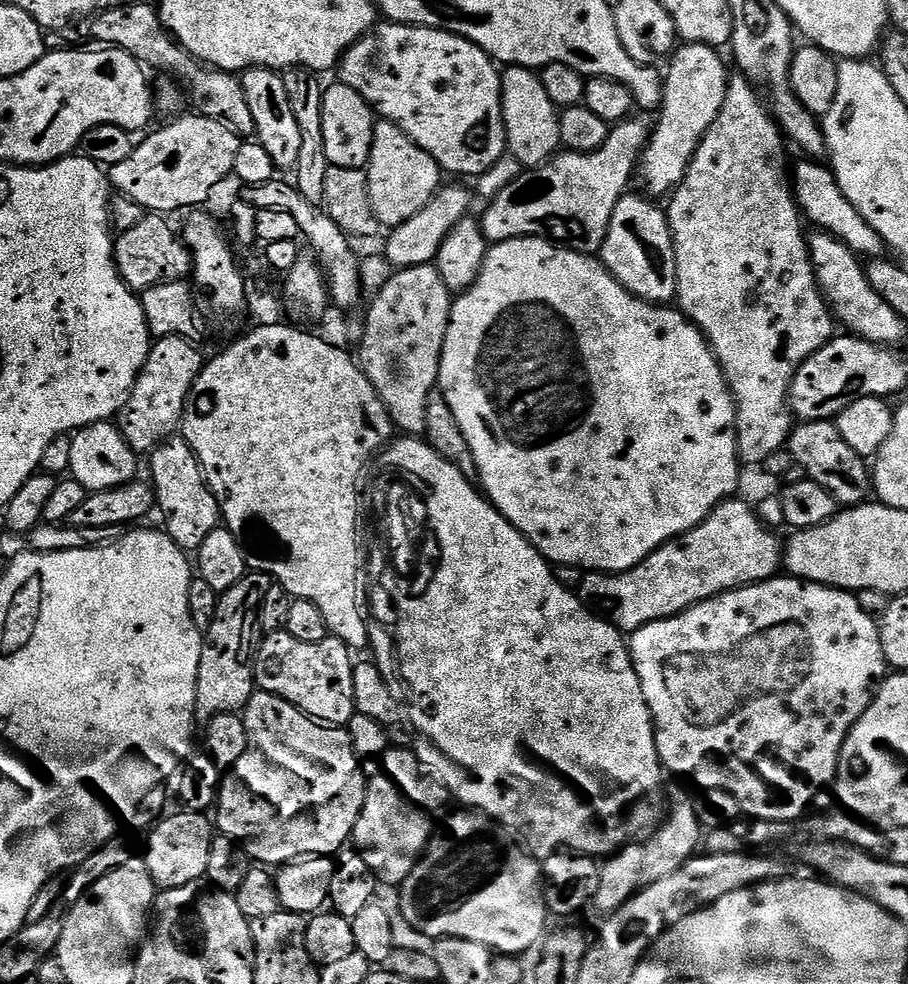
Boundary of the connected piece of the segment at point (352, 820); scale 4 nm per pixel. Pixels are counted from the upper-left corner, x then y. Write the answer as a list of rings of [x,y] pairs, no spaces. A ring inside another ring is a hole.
[[[259,690],[253,692],[242,715],[248,745],[246,754],[238,758],[220,785],[220,794],[214,805],[214,824],[219,835],[243,842],[243,851],[264,866],[336,854],[344,843],[347,845],[351,841],[358,814],[364,805],[366,783],[366,772],[360,769],[362,761],[350,742],[347,727],[329,726],[314,720],[282,697]]]

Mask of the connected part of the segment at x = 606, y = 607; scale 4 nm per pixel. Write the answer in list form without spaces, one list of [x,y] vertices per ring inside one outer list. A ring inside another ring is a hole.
[[[729,498],[724,500],[698,526],[694,526],[686,534],[675,536],[672,540],[667,540],[661,548],[655,548],[641,564],[634,566],[630,570],[626,570],[625,572],[585,571],[578,589],[580,601],[584,604],[585,608],[595,612],[597,616],[607,620],[609,624],[614,625],[614,627],[620,629],[621,632],[631,634],[650,622],[658,622],[659,620],[676,616],[679,612],[685,612],[686,609],[692,608],[696,604],[701,604],[703,600],[721,596],[724,592],[731,592],[733,588],[747,588],[749,584],[760,584],[764,580],[773,579],[782,568],[782,540],[779,540],[779,538],[775,536],[777,533],[773,531],[771,527],[768,527],[768,525],[760,520],[760,515],[752,504],[748,505],[746,501],[740,499],[741,498]]]

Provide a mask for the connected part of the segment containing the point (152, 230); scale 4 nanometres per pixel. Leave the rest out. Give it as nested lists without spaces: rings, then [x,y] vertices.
[[[146,214],[136,226],[123,229],[115,237],[114,255],[116,269],[126,286],[137,294],[159,284],[184,282],[192,274],[192,251],[184,245],[183,239],[167,224],[160,214]]]

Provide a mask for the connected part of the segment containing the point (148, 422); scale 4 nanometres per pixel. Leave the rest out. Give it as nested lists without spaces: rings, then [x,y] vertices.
[[[161,336],[153,343],[148,352],[148,361],[118,413],[120,433],[133,452],[151,453],[162,441],[177,435],[184,419],[184,407],[192,391],[192,383],[198,378],[202,367],[196,346],[193,341],[182,336]]]

